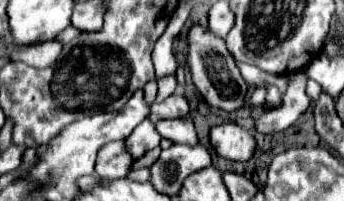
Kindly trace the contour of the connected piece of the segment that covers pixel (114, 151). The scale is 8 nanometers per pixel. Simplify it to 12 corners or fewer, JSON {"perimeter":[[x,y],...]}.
{"perimeter":[[121,141],[97,153],[95,173],[101,179],[127,177],[131,155]]}

